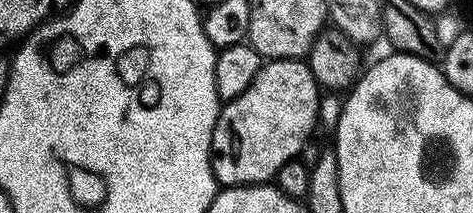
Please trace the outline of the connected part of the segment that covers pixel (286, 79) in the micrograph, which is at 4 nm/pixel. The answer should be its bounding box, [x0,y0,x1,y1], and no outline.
[211,59,321,189]

